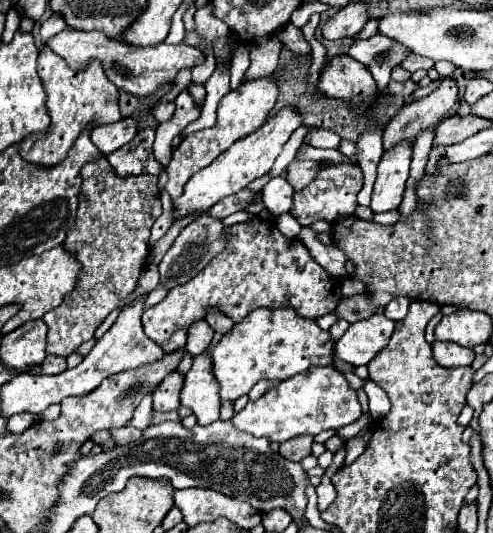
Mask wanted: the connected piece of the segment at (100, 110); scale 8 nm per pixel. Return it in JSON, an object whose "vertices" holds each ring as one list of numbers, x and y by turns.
{"vertices":[[44,47,38,57,38,77,44,83,46,91,46,111,50,115,50,127,44,135,36,135,36,139,26,139,20,143,20,155,38,167,54,167,66,159,70,147,80,137,86,127,116,123,122,119,118,109,118,89,108,83,100,63,92,61,84,71,70,69,64,59,60,59,54,51]]}

